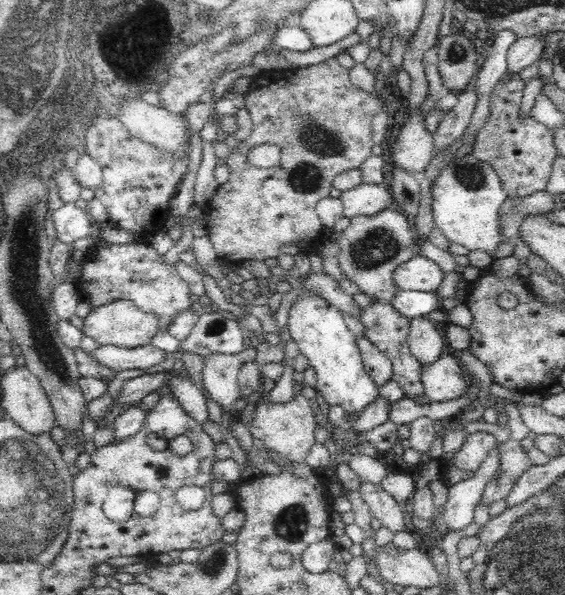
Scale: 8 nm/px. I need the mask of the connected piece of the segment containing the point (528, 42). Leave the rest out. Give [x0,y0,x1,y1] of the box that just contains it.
[507,34,544,75]

